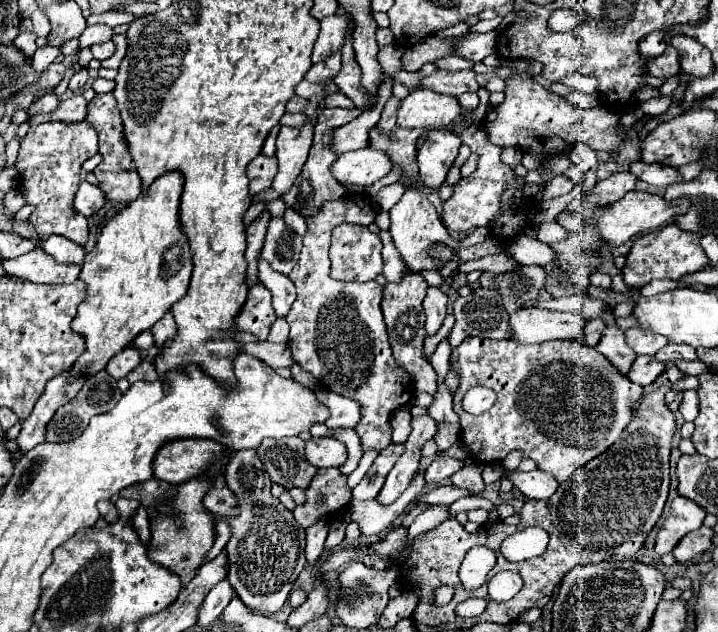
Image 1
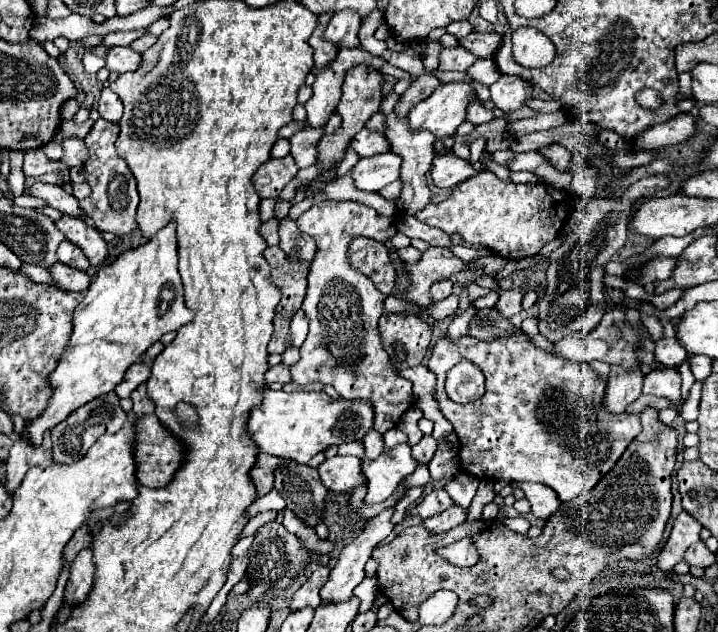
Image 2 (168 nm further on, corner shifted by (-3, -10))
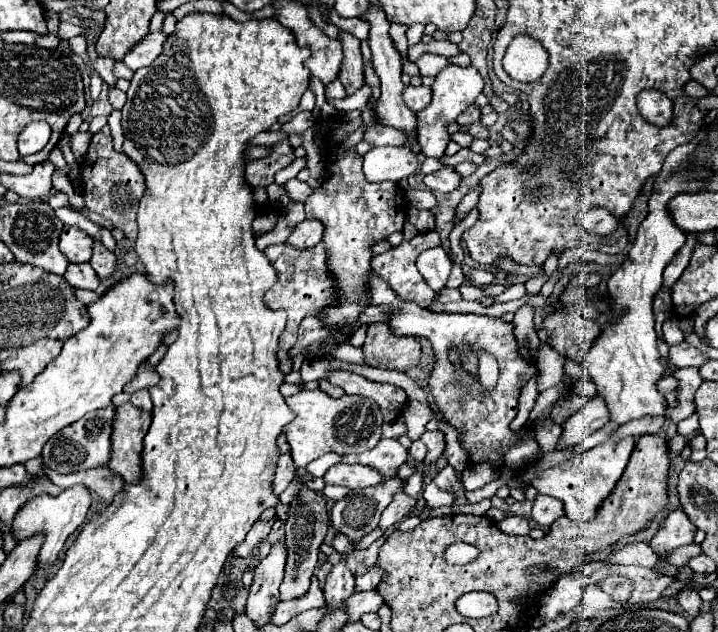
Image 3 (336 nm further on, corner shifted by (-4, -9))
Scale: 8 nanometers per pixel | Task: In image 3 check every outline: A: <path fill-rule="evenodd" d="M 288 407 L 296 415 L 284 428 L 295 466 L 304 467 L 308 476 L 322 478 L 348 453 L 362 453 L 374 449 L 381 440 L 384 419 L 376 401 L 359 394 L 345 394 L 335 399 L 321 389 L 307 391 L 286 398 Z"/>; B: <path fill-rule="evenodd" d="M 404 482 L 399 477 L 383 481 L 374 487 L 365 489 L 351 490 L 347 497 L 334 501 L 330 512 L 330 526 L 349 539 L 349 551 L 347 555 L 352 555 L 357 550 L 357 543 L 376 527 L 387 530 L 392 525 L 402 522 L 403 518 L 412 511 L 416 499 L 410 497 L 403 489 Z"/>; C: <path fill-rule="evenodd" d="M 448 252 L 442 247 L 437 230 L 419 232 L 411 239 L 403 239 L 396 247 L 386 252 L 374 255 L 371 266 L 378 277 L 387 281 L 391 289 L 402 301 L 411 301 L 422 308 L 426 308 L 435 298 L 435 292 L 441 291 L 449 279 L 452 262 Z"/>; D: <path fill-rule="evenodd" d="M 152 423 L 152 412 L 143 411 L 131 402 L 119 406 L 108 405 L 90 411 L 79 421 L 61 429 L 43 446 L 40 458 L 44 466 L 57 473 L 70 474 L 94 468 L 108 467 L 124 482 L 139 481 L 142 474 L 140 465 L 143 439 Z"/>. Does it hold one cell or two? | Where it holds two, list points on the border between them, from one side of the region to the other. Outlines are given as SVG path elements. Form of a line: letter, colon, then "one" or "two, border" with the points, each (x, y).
A: two, border (342, 456), (337, 452), (325, 452), (305, 467)
B: two, border (402, 487), (392, 495), (390, 501), (380, 514), (378, 526)
C: two, border (441, 244), (427, 248), (415, 260), (418, 272), (434, 292)
D: two, border (115, 406), (110, 433), (108, 466)

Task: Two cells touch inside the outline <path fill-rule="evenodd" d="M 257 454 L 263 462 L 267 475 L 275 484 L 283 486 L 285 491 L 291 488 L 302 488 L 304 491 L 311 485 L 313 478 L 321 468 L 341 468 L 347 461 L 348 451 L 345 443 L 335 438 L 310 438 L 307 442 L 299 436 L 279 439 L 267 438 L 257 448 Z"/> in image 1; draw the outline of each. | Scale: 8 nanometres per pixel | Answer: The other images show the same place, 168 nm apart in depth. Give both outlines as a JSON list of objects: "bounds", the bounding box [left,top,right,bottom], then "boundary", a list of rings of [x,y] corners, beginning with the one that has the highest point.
[{"bounds":[256,436,318,491],"boundary":[[[291,436],[267,438],[256,449],[272,482],[283,486],[285,491],[291,488],[306,491],[318,469],[307,460],[305,448],[306,442],[299,436]]]},{"bounds":[305,438,347,468],"boundary":[[[310,438],[306,442],[305,455],[310,464],[321,468],[341,468],[347,461],[345,443],[335,438]]]}]

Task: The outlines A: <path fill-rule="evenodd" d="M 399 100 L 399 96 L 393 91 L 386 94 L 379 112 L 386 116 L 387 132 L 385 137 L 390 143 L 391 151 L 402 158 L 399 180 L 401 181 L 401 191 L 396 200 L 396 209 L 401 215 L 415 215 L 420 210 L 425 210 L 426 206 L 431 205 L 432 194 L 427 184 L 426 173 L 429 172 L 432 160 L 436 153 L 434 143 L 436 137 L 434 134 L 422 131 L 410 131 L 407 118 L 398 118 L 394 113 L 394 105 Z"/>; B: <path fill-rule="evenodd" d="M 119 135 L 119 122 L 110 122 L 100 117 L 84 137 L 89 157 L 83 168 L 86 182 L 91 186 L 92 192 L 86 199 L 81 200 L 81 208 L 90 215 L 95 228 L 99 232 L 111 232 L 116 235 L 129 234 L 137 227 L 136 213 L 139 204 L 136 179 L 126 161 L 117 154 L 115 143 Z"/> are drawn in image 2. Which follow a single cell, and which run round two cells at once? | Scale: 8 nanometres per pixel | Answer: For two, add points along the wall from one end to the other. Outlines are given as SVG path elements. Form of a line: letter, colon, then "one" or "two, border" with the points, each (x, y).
A: one
B: one

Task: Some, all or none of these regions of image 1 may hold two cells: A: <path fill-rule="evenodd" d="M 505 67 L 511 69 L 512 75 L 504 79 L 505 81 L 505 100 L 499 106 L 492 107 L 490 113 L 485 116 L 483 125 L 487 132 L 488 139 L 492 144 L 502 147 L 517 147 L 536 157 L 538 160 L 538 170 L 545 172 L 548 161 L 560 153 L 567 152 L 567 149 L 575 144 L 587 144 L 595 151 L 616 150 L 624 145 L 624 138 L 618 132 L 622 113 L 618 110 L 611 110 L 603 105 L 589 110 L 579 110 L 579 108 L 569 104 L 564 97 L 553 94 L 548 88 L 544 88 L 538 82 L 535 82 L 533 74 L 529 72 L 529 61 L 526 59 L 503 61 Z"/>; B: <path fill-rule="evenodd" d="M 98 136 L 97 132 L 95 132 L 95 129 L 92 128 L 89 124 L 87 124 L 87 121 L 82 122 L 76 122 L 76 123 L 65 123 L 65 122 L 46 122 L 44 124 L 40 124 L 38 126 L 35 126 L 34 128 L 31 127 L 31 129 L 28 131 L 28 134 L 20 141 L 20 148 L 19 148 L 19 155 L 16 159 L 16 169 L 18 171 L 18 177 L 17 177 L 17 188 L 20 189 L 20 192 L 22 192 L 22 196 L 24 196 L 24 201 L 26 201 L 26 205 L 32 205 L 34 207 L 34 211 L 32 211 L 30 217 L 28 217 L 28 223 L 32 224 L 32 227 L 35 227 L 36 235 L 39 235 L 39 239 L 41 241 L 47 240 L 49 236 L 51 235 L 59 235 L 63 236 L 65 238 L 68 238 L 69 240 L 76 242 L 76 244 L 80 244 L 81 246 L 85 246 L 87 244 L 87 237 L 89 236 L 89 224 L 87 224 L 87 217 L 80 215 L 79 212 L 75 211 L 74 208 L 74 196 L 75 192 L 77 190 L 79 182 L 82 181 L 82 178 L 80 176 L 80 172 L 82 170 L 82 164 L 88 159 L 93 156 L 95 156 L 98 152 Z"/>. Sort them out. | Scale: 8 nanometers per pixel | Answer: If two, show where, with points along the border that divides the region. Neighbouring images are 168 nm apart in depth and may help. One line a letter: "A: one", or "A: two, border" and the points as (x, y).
A: one
B: one

